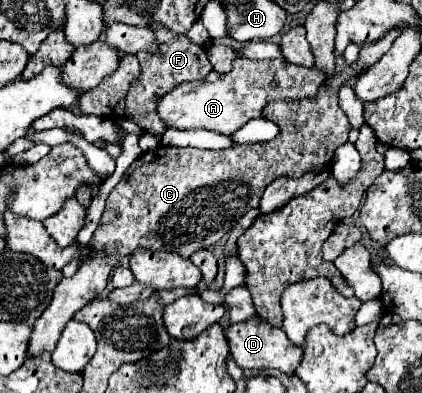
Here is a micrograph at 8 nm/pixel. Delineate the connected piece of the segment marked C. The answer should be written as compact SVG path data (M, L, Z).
M392 29L382 41L372 41L362 47L358 59L342 73L334 73L332 79L324 81L314 99L268 103L262 117L276 121L280 127L280 135L270 143L234 145L222 151L162 145L156 151L142 153L112 189L100 225L90 241L90 257L80 263L72 277L60 281L54 289L52 303L36 319L28 353L34 357L54 351L62 327L78 309L104 291L110 271L122 257L144 247L150 251L176 251L180 257L188 259L192 253L218 243L244 213L256 209L264 189L274 179L280 175L300 177L314 167L326 165L332 159L334 149L348 141L346 131L350 131L350 123L338 105L338 89L348 79L362 75L366 67L378 63L400 33L402 29Z

